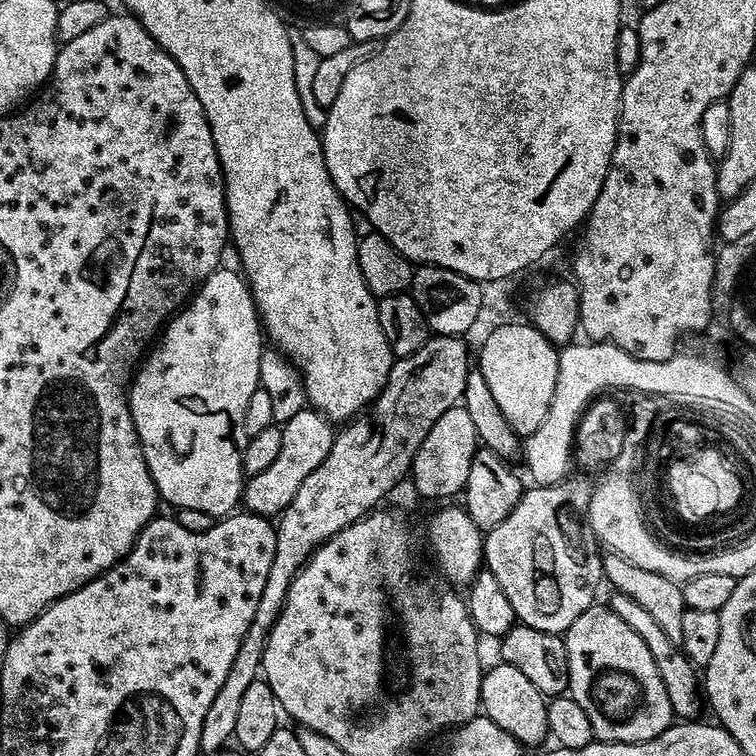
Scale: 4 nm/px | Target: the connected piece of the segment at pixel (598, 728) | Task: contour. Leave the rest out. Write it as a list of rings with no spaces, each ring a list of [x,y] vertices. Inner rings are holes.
[[[593,603],[563,633],[568,659],[568,692],[586,710],[595,739],[606,742],[646,742],[662,734],[674,717],[666,686],[654,666],[646,642],[638,638],[611,606]]]

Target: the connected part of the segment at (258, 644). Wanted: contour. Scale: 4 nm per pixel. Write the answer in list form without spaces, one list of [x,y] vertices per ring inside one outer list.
[[[433,335],[422,347],[414,350],[414,354],[401,356],[395,361],[390,374],[384,377],[384,389],[376,396],[374,403],[363,414],[347,421],[344,428],[335,433],[330,446],[330,454],[312,471],[298,486],[298,494],[286,506],[275,521],[276,545],[274,546],[274,562],[270,562],[270,574],[266,574],[266,587],[262,590],[262,598],[258,598],[258,610],[254,610],[254,618],[250,622],[250,630],[246,630],[242,646],[238,646],[238,654],[234,654],[234,662],[230,666],[230,674],[226,674],[226,682],[222,682],[222,690],[218,690],[214,702],[210,702],[210,710],[206,710],[206,718],[202,718],[202,734],[200,735],[200,752],[216,752],[227,740],[234,736],[234,722],[238,720],[238,705],[242,702],[242,694],[246,692],[250,682],[260,675],[260,663],[264,653],[264,643],[274,622],[286,602],[286,594],[292,585],[292,579],[298,570],[312,557],[312,553],[324,544],[331,536],[338,534],[355,520],[368,515],[381,503],[380,499],[399,482],[407,477],[412,470],[414,454],[418,454],[418,446],[430,434],[434,422],[446,414],[446,410],[457,407],[463,401],[466,390],[466,378],[470,371],[468,365],[468,348],[459,336]]]

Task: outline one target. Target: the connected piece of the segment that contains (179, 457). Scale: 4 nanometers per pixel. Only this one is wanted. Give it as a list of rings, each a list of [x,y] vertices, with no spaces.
[[[221,266],[211,272],[183,309],[164,325],[128,389],[128,408],[159,499],[173,504],[173,509],[202,510],[214,518],[229,515],[242,500],[246,477],[240,466],[242,448],[236,445],[236,432],[238,436],[250,394],[260,387],[260,357],[266,351],[266,336],[252,291],[233,268]]]

